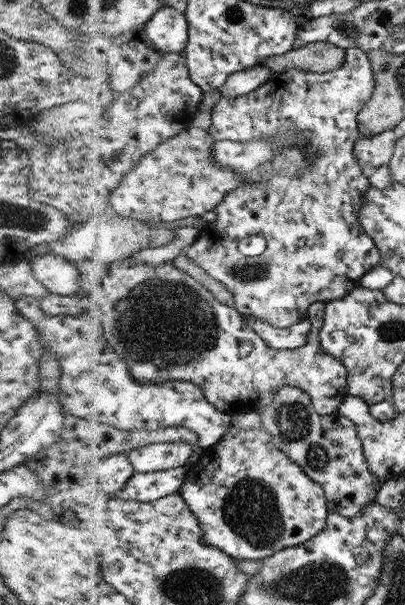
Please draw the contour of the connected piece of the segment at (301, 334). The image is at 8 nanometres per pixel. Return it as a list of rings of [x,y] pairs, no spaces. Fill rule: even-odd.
[[[308,316],[292,327],[279,328],[266,320],[252,320],[254,330],[262,336],[268,346],[276,350],[296,350],[308,343],[312,331],[312,322]]]

